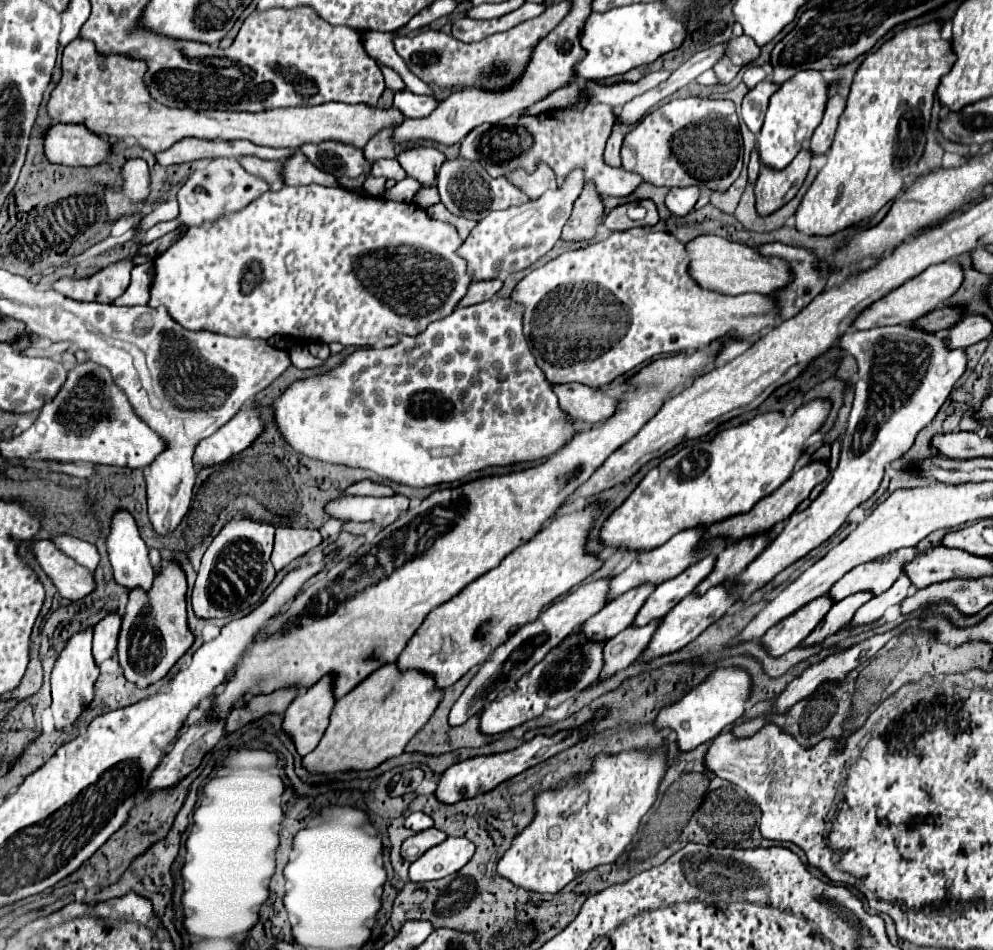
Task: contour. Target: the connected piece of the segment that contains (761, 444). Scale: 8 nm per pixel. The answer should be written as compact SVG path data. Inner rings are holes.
M814 398L800 404L790 416L784 412L758 414L748 422L720 430L708 442L680 448L674 456L652 468L628 500L612 512L602 526L602 542L640 552L652 550L680 530L748 512L758 500L790 478L796 460L804 454L806 440L822 428L830 410L830 398Z

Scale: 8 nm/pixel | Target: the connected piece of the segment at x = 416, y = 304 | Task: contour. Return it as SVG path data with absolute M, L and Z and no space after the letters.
M318 184L310 186L284 186L278 192L266 192L256 202L240 210L240 214L232 214L232 218L220 218L220 222L214 222L210 226L192 226L186 230L186 234L170 246L168 252L160 254L154 260L154 282L150 286L150 306L164 306L176 322L180 322L188 330L210 330L226 336L240 336L246 334L250 338L270 338L274 334L286 334L300 340L320 340L320 342L340 342L342 346L358 346L358 348L384 348L398 342L398 336L404 334L418 334L420 330L426 330L426 326L434 320L440 320L448 316L456 302L464 296L464 290L472 282L466 274L464 260L456 254L458 246L462 244L462 238L458 236L456 228L452 224L432 220L428 214L424 214L422 208L418 208L414 202L388 202L384 198L372 198L372 196L356 196L350 190L344 188L324 188Z

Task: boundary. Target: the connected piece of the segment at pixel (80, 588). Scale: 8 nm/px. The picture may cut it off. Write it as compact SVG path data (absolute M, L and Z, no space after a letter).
M28 540L30 552L34 554L40 568L48 574L58 594L66 600L80 600L92 592L94 578L92 572L76 564L70 556L60 552L50 540Z

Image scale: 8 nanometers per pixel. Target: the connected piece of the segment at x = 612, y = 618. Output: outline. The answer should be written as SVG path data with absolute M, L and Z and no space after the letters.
M644 582L644 584L636 586L636 588L620 594L618 598L608 602L608 606L604 606L604 610L600 610L588 622L584 622L582 630L590 638L604 638L604 640L608 640L608 638L616 636L620 630L624 630L628 624L634 622L636 614L640 612L640 608L644 606L646 598L654 590L656 590L656 584Z

